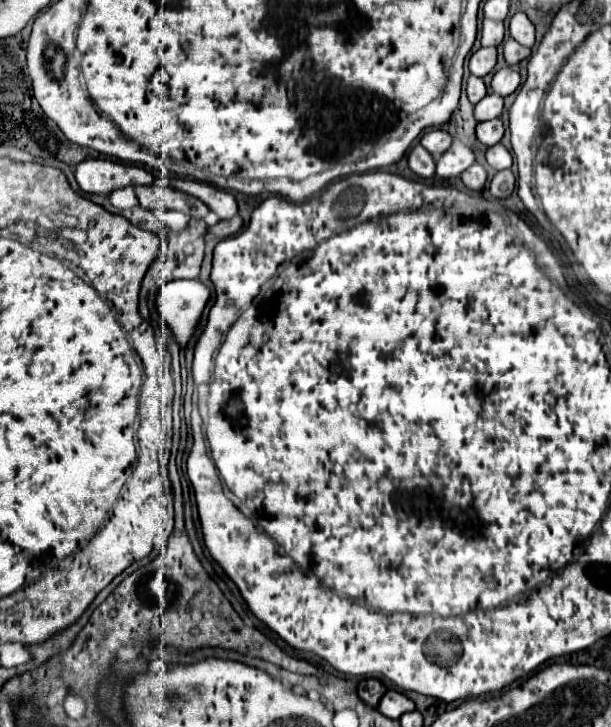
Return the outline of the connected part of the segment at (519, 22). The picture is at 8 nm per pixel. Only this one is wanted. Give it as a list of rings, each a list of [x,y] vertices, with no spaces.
[[[523,12],[513,14],[513,18],[509,22],[509,32],[511,32],[511,38],[515,38],[521,46],[533,48],[533,44],[535,44],[535,26],[527,18],[527,14],[523,14]]]

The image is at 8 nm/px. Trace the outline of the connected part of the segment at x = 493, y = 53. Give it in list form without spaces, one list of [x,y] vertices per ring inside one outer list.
[[[479,48],[471,58],[469,58],[469,70],[473,76],[485,76],[489,74],[497,64],[497,50],[495,48]]]

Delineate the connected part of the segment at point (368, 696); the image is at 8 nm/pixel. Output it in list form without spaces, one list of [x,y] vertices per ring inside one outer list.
[[[363,678],[359,682],[359,698],[363,702],[367,702],[369,706],[375,708],[383,694],[385,694],[385,686],[381,684],[381,680],[377,680],[377,678]]]

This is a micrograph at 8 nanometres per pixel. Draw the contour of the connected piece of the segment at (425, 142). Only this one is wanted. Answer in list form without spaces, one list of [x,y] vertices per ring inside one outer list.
[[[431,130],[431,132],[423,134],[421,146],[431,154],[443,154],[451,146],[451,136],[447,132],[443,132],[443,130]]]

